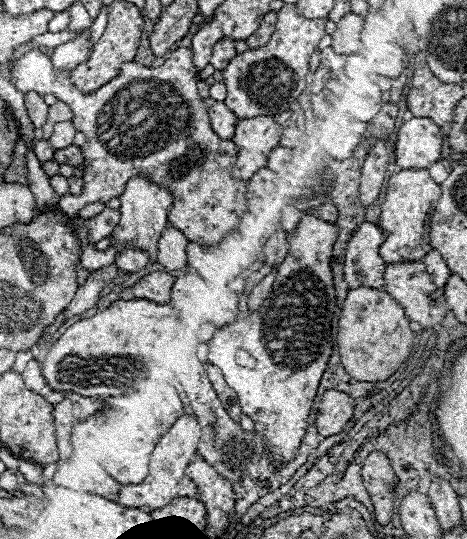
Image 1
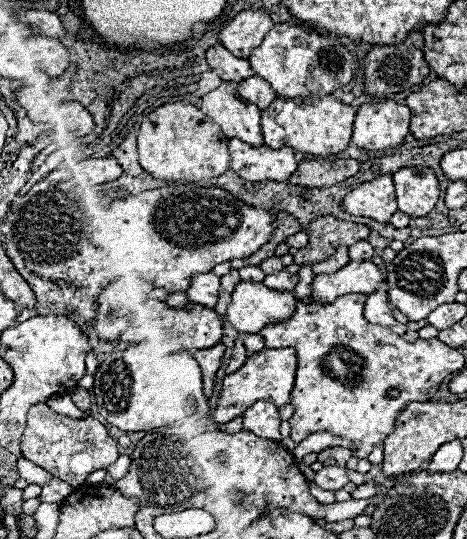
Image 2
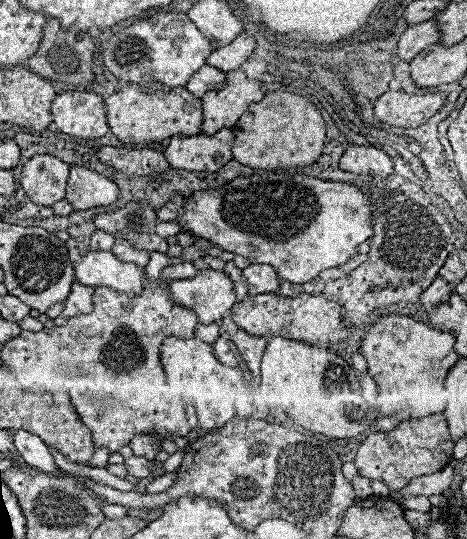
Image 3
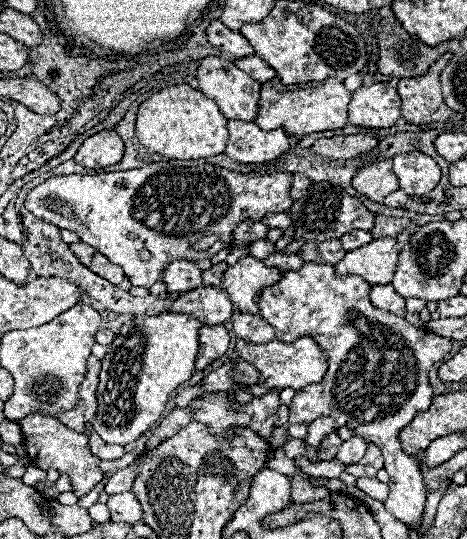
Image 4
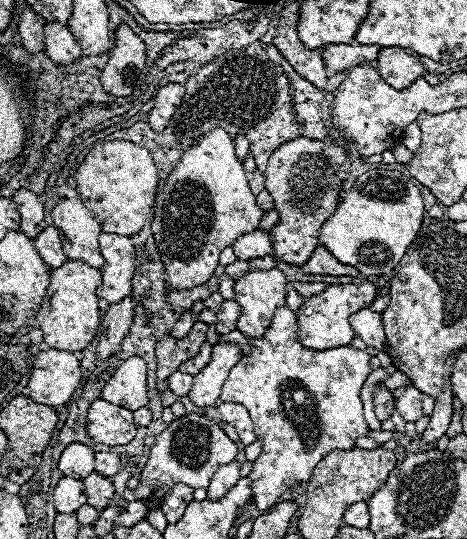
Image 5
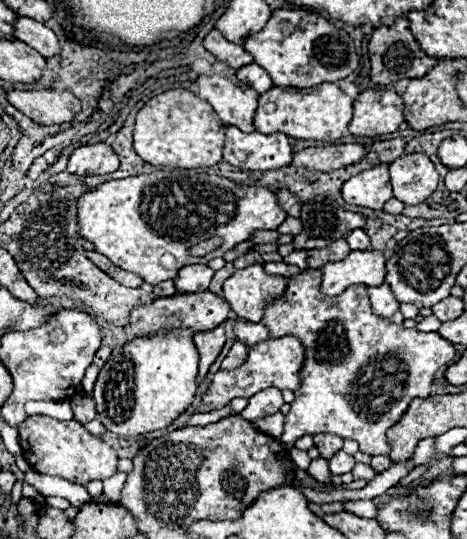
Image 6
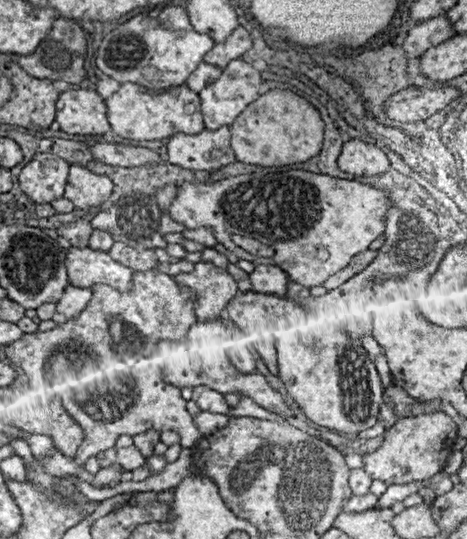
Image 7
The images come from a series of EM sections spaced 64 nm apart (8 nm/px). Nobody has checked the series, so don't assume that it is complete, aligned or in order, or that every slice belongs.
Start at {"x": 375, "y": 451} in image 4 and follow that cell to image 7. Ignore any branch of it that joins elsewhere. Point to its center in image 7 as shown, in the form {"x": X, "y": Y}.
{"x": 108, "y": 458}

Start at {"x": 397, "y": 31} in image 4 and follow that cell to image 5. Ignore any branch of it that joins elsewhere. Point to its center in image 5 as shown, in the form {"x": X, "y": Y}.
{"x": 1, "y": 366}

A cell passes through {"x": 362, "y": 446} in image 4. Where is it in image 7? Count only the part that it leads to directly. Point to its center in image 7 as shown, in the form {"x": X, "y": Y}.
{"x": 130, "y": 458}

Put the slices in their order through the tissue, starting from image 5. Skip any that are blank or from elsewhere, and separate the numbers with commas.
5, 2, 3, 6, 7, 1, 4

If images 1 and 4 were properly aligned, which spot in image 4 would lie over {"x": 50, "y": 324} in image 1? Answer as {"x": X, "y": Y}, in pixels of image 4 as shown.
{"x": 159, "y": 439}

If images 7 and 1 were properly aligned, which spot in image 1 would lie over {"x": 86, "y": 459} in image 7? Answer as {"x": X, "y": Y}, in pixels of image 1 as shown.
{"x": 62, "y": 95}

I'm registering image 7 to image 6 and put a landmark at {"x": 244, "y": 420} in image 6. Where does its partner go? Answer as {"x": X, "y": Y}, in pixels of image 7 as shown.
{"x": 230, "y": 418}

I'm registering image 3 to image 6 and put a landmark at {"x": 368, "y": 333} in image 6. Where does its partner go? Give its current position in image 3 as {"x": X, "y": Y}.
{"x": 90, "y": 333}

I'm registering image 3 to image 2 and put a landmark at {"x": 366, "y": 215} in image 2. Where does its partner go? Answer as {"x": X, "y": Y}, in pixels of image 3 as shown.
{"x": 96, "y": 207}

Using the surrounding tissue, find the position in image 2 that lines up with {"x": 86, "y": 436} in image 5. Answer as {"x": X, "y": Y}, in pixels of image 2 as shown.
{"x": 432, "y": 171}

